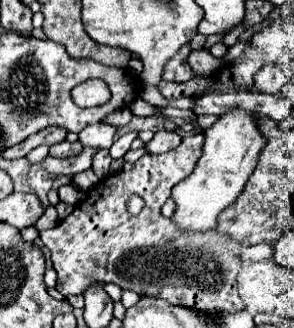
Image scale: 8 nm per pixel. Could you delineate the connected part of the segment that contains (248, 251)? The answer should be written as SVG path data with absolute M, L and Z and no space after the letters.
M259 243L256 245L245 246L241 245L240 249L240 267L238 267L238 273L241 270L242 263L246 261L270 261L273 262L273 249L271 243Z

